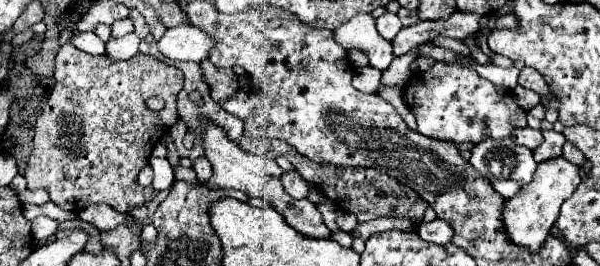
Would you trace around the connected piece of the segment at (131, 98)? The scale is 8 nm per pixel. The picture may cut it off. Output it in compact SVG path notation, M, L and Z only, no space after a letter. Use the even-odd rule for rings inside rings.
M71 42L63 44L55 58L53 92L35 124L33 152L25 168L27 188L49 190L51 202L71 212L81 212L91 204L109 204L111 208L127 214L133 206L147 204L155 190L151 186L143 188L137 182L137 174L147 164L157 140L177 122L175 100L181 90L181 70L157 60L155 56L139 52L129 60L111 60L107 54L93 56L75 48ZM153 96L163 98L163 110L153 112L147 108L147 100Z

